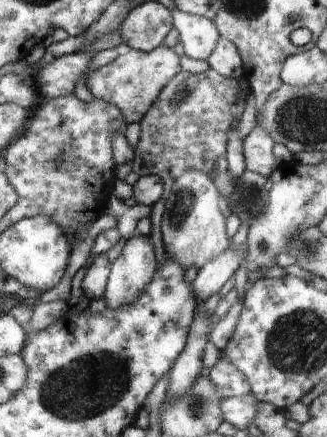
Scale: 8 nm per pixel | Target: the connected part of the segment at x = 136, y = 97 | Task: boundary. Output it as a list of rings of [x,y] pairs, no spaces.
[[[164,44],[153,51],[139,52],[130,48],[125,55],[119,55],[115,61],[97,69],[87,77],[87,87],[91,94],[102,101],[109,101],[119,107],[119,113],[125,121],[125,127],[131,123],[140,123],[149,107],[155,103],[159,91],[180,73],[180,51]]]

